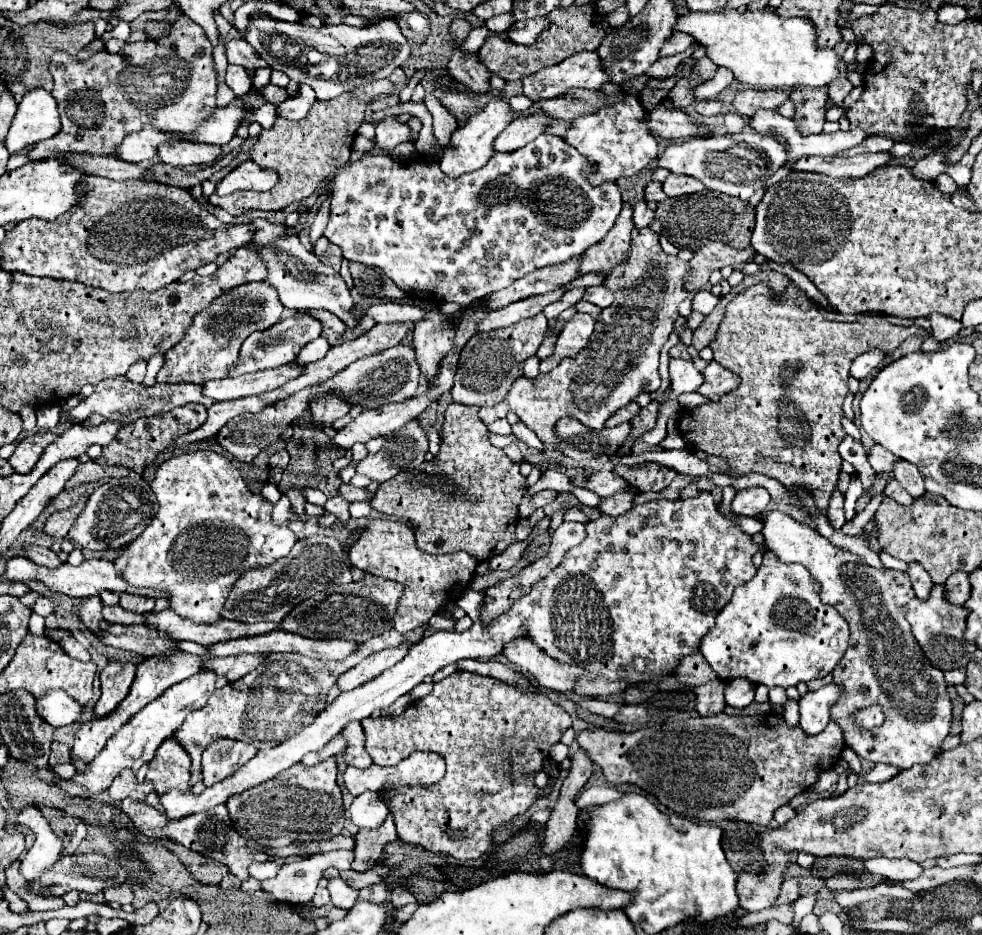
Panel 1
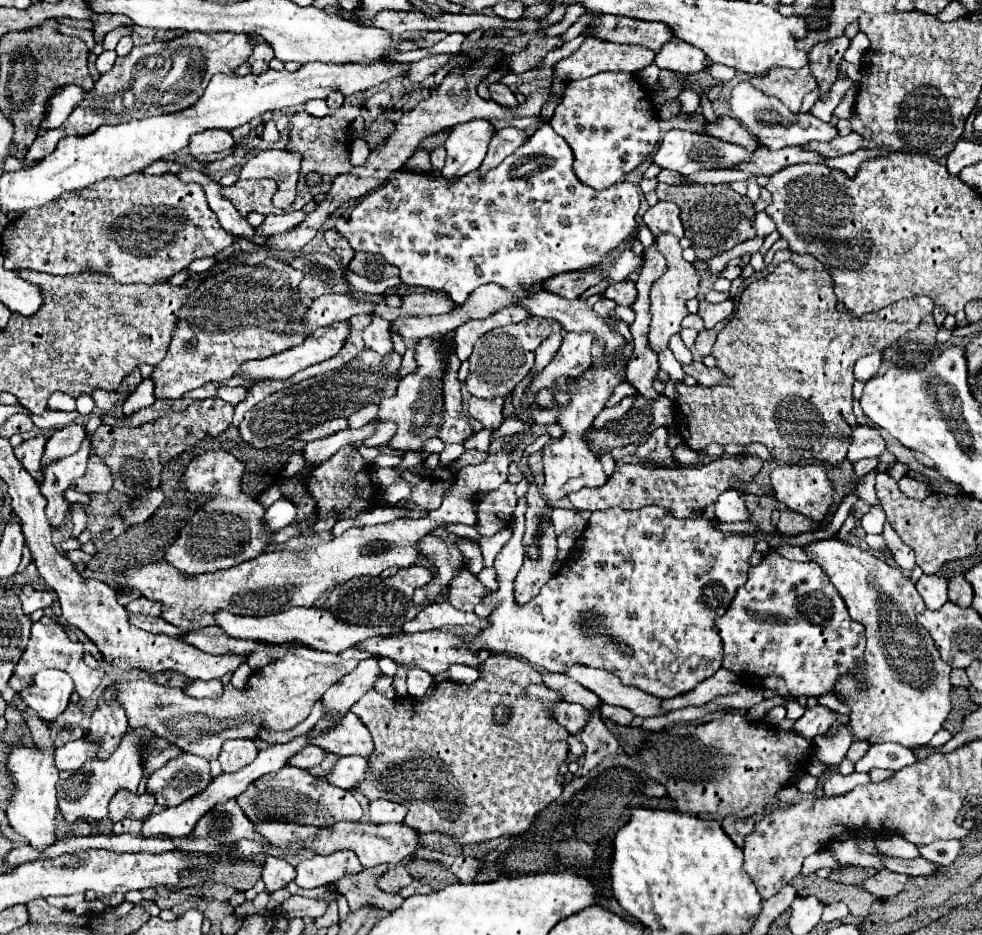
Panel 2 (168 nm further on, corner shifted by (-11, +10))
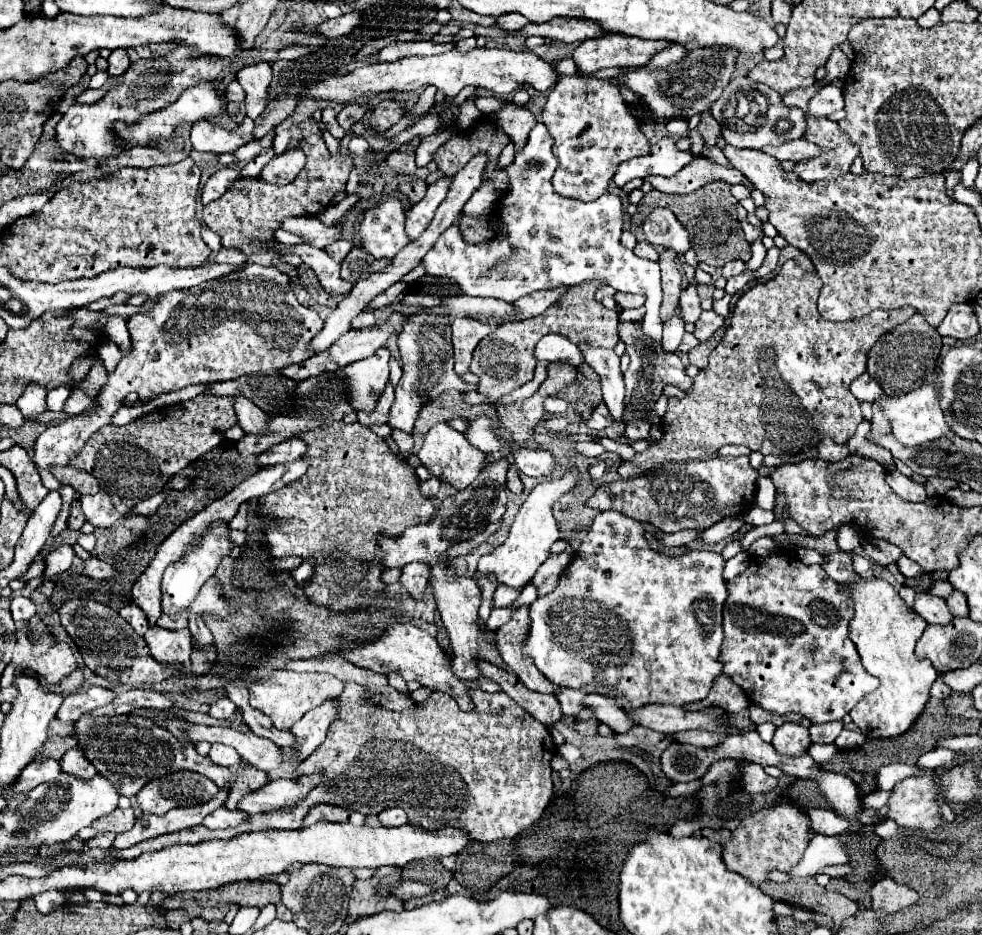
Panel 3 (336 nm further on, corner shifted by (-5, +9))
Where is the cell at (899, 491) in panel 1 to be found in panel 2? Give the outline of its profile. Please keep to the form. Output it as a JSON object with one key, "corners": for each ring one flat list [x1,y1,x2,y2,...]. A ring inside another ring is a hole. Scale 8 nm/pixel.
{"corners":[[905,476,905,478,901,478,897,484,899,484,899,490,901,490,905,496,909,496,909,498,923,500,923,498,931,496,931,488,929,488,929,484,925,484,925,482,919,482,919,480,911,478,911,476]]}

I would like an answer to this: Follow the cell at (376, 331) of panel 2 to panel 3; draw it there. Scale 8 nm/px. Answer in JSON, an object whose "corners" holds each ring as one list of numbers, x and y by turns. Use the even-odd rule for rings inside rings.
{"corners":[[381,347,377,349,371,357,359,361,359,363,351,363,347,367,343,367,341,371,345,371,347,375,347,385,349,385,349,401,353,403,353,407,359,411,373,411,375,401,379,399,379,395,385,389,385,383,389,379,389,349]]}

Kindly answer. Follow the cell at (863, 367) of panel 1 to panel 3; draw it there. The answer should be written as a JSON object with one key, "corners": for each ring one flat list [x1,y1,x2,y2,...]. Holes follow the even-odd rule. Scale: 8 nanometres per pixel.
{"corners":[[867,371,851,383,849,391,851,391,859,401,869,401,869,403,875,401,875,399,883,393,883,389,879,387,879,383,877,383]]}

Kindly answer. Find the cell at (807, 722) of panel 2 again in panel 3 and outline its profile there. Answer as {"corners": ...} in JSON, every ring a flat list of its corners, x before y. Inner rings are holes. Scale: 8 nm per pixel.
{"corners":[[787,721,781,727,777,727,771,743,773,743,775,751,781,755,799,755,811,743,809,729,803,727,801,723]]}

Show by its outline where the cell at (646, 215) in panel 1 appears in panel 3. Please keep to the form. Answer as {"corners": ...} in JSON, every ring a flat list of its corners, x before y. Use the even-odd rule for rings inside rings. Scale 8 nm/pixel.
{"corners":[[657,207,645,217,643,233,651,245,671,247,677,251,677,255,683,255,691,247,689,245,689,233,677,221,673,211,669,211,665,207]]}

